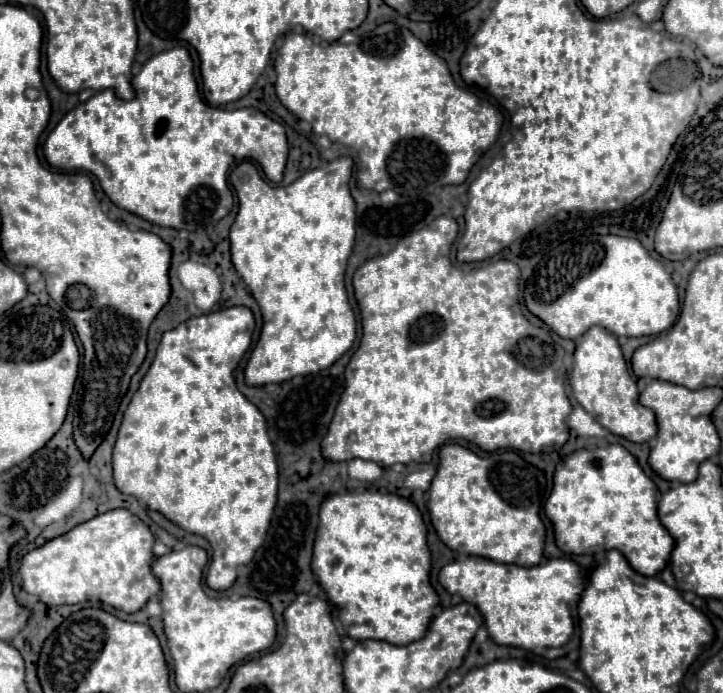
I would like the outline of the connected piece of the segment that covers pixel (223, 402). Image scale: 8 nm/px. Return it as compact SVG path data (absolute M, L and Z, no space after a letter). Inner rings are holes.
M228 307L222 311L190 317L188 321L180 323L176 329L166 331L160 339L160 345L156 349L156 357L154 357L152 365L148 367L148 373L140 381L140 387L134 391L128 407L122 413L122 421L120 421L118 433L116 433L116 443L112 449L112 477L116 481L116 489L146 503L152 511L162 513L166 519L170 519L172 523L176 523L184 531L190 531L194 535L208 539L208 543L212 545L212 563L208 567L206 585L210 589L216 589L216 591L228 589L236 581L238 567L252 561L254 551L264 543L264 537L266 537L266 531L268 531L268 525L270 525L270 519L272 519L272 513L276 507L278 465L276 465L272 441L270 441L268 431L266 431L266 421L264 421L262 413L234 385L234 369L252 343L252 331L254 331L254 317L252 317L252 311L248 307Z

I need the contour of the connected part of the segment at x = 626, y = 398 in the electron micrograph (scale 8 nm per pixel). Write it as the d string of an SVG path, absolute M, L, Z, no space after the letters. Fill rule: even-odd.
M592 327L580 337L574 351L574 367L570 373L570 387L576 401L592 415L598 417L598 423L634 443L650 441L658 427L656 417L650 409L638 403L638 389L634 377L628 373L626 361L622 357L620 345L612 333L602 327Z

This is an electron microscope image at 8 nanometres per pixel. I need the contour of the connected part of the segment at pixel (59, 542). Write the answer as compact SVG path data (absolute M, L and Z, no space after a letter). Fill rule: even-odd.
M112 509L92 517L86 523L76 525L68 533L54 537L42 547L26 553L20 563L20 577L24 591L36 595L46 605L74 605L84 601L102 601L124 613L134 613L146 605L146 601L160 593L160 583L152 575L152 545L154 535L150 529L134 517L128 509Z

